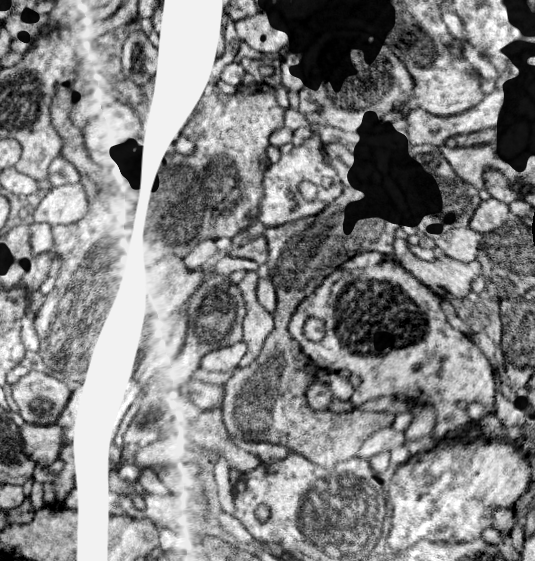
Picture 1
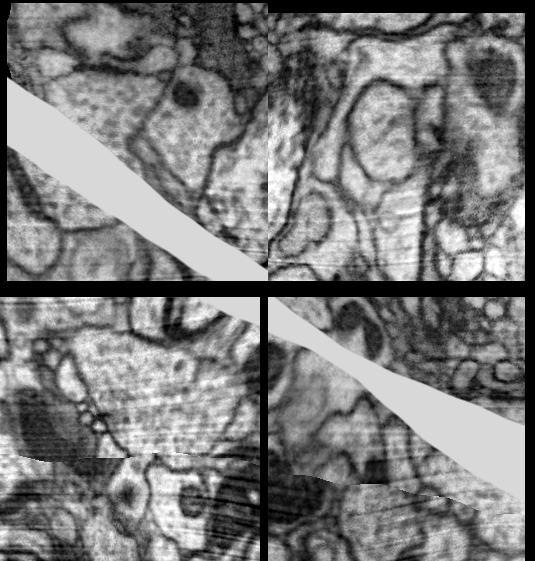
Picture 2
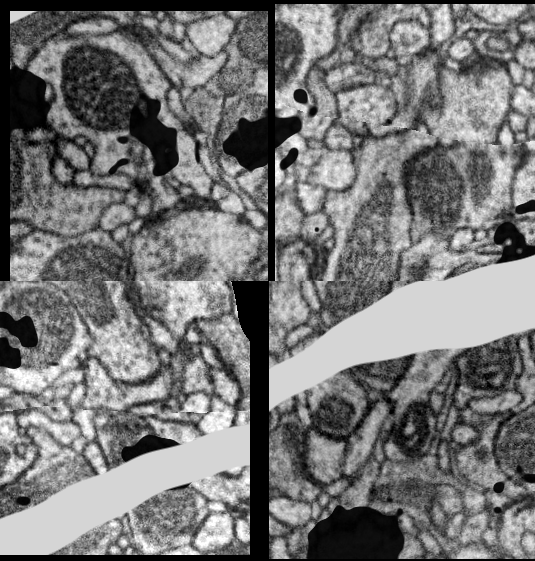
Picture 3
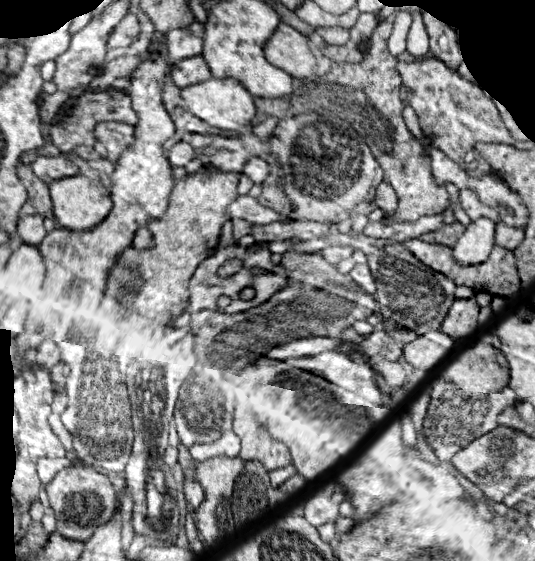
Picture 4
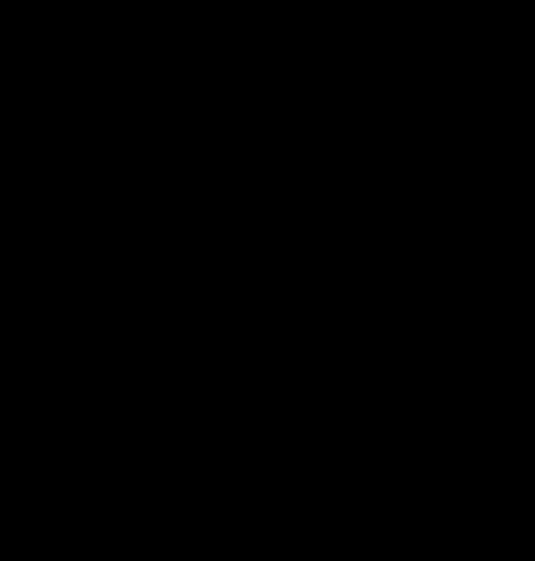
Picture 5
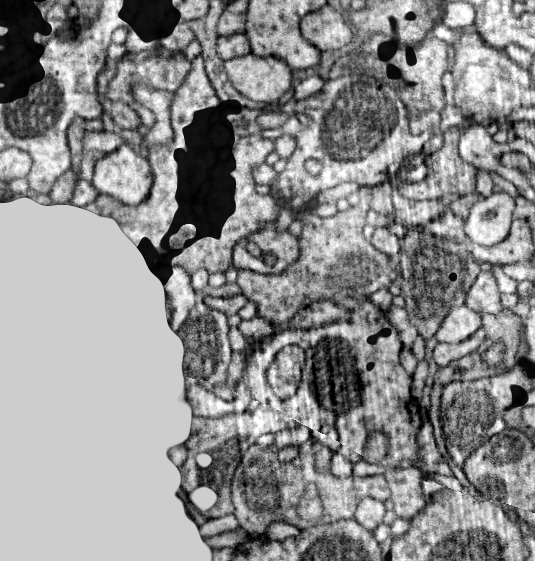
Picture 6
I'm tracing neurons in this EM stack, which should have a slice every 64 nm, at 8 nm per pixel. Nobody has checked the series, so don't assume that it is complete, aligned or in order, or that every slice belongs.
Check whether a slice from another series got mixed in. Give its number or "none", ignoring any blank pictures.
2

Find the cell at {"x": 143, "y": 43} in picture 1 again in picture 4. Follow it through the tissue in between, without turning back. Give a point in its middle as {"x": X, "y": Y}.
{"x": 116, "y": 135}

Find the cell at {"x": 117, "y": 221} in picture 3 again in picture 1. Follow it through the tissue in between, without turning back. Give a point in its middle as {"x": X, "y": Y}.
{"x": 380, "y": 441}

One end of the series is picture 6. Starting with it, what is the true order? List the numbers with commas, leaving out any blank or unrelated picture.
6, 4, 3, 1

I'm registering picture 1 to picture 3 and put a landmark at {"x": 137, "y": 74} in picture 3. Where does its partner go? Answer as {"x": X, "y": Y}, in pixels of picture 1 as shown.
{"x": 408, "y": 295}

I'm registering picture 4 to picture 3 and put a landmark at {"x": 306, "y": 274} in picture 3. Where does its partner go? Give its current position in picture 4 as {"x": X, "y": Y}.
{"x": 45, "y": 404}

